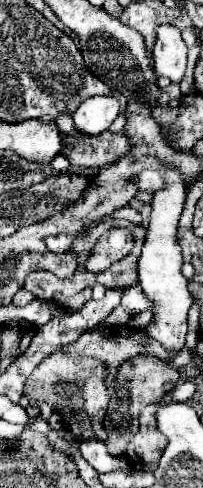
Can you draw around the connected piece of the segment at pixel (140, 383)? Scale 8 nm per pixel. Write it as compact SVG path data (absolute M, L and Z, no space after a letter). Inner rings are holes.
M138 355L134 359L124 361L118 367L118 373L114 377L114 393L112 393L112 399L110 399L103 422L104 429L108 434L105 444L112 455L126 453L128 443L139 430L138 415L140 415L140 411L146 405L160 401L170 389L174 389L178 379L180 379L180 371L166 365L166 361L162 361L154 355ZM134 363L138 363L138 367L134 367Z

